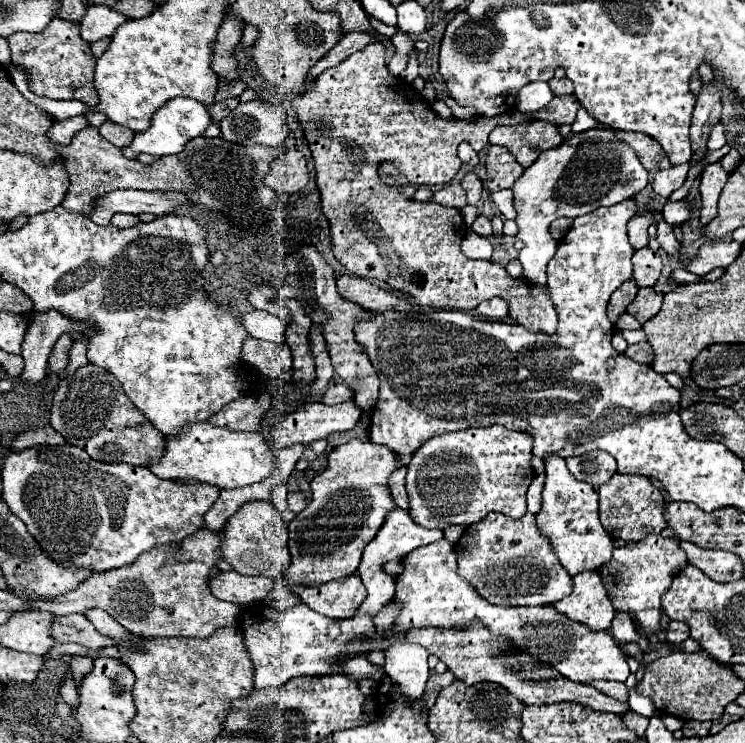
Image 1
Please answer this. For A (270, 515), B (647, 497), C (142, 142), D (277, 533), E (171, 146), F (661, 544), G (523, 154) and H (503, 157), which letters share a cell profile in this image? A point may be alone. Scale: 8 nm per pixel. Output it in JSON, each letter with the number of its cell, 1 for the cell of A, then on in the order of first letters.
{"A":1,"B":2,"C":3,"D":1,"E":3,"F":4,"G":5,"H":6}

